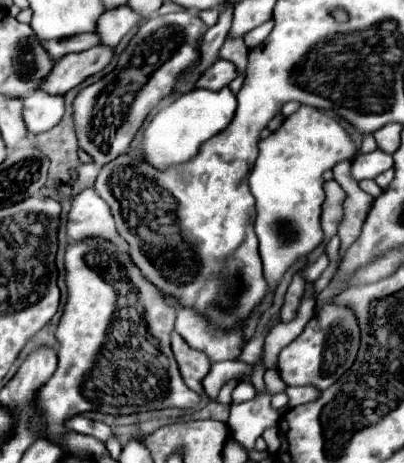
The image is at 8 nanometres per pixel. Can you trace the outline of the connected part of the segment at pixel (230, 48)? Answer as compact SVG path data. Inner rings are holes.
M227 39L225 45L221 47L221 53L219 53L219 55L221 55L223 59L235 63L237 69L239 69L239 73L245 77L247 53L249 53L249 49L247 49L247 45L243 43L243 39Z

